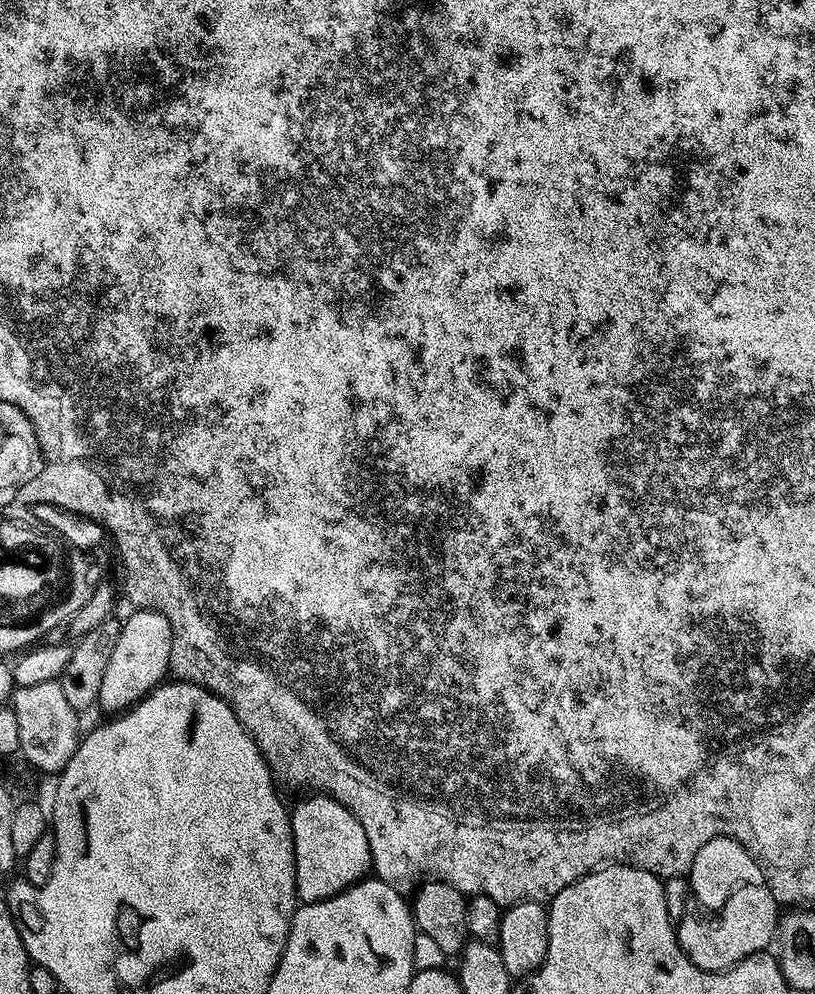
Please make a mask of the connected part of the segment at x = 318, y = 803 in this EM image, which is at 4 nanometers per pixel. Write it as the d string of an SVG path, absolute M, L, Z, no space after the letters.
M308 794L305 800L291 805L292 841L294 842L294 858L296 859L296 898L300 904L313 904L331 896L344 892L350 885L365 879L373 871L370 842L366 842L366 830L362 830L362 822L354 818L346 806L342 806L333 796Z

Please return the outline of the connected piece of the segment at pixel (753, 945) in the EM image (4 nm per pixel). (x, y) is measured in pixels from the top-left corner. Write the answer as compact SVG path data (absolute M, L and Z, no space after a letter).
M750 887L744 892L737 891L723 916L712 918L705 914L699 901L691 894L686 897L681 920L678 920L677 940L683 952L699 969L707 972L723 972L732 968L750 954L765 951L775 939L779 923L780 906L768 888Z

